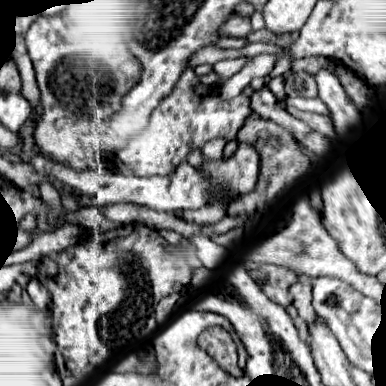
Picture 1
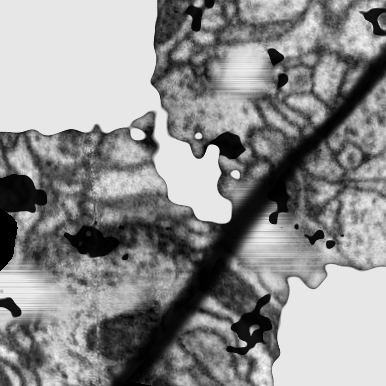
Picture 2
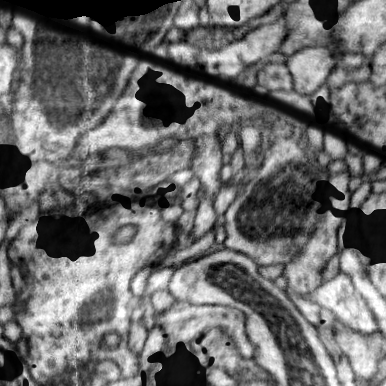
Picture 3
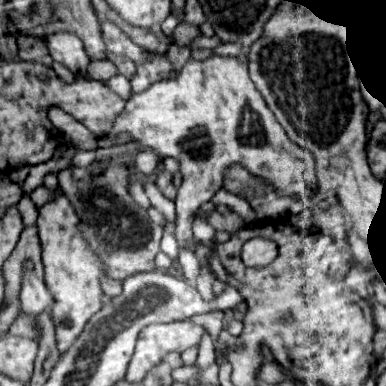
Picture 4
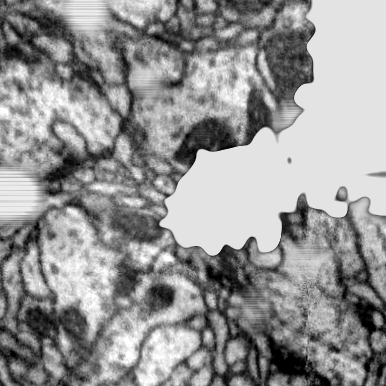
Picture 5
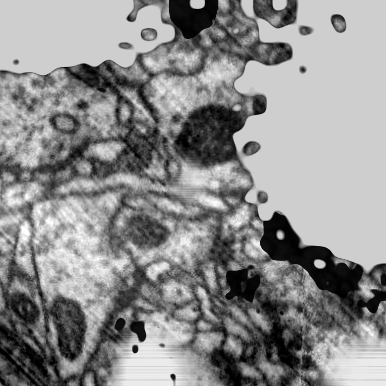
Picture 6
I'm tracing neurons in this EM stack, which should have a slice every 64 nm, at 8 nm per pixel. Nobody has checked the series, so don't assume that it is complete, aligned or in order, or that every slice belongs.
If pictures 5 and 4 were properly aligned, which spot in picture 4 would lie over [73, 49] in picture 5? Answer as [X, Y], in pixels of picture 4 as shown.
[76, 45]

